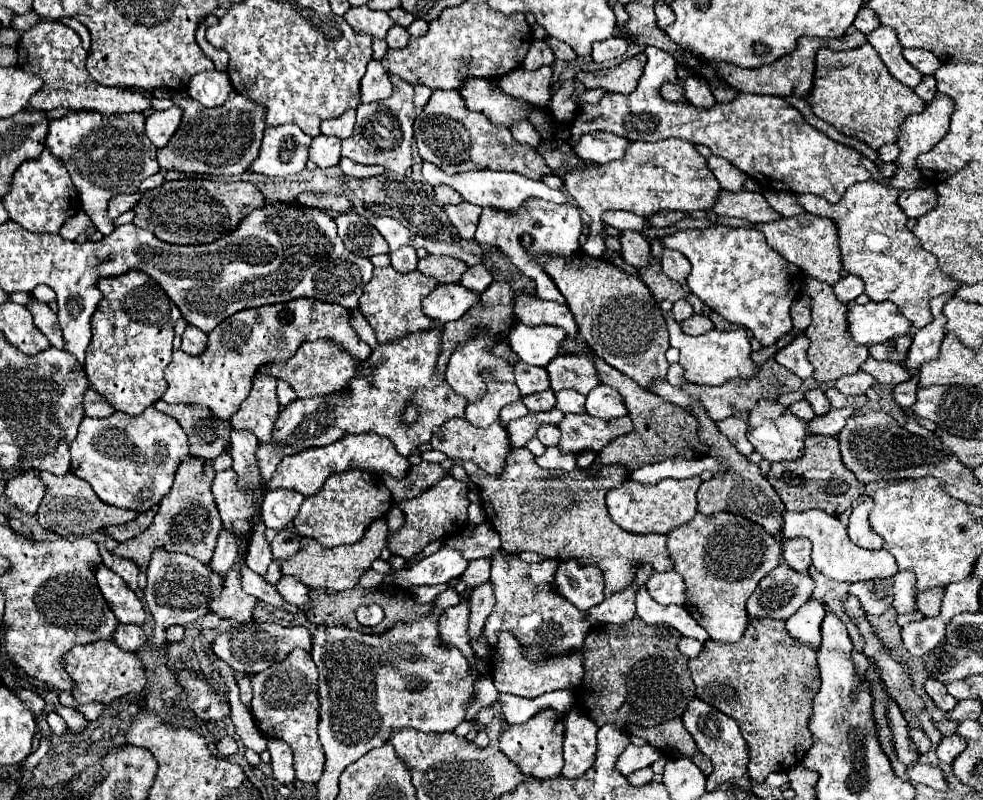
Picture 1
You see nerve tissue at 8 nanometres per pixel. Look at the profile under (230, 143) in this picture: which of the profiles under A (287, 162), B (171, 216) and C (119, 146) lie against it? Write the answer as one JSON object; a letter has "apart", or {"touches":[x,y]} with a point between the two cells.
{"A":{"touches":[259,148]},"B":{"touches":[226,178]},"C":{"touches":[157,160]}}

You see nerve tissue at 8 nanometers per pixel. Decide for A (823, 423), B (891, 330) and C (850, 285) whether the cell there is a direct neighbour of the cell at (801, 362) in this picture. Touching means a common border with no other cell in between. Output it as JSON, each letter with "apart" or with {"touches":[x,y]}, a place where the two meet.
{"A":"apart","B":"apart","C":"apart"}

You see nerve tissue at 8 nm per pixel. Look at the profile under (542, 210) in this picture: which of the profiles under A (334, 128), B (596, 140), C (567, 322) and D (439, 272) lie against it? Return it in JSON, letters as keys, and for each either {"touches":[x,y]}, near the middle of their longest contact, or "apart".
{"A":"apart","B":"apart","C":{"touches":[550,300]},"D":"apart"}

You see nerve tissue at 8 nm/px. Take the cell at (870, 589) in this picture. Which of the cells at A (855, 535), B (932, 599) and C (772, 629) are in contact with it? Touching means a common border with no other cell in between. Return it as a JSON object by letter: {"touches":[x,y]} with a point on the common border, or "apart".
{"A":"apart","B":"apart","C":"apart"}

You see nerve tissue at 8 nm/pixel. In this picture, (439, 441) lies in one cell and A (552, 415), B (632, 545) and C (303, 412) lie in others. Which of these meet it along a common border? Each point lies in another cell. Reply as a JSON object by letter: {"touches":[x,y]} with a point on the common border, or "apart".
{"A":{"touches":[509,437]},"B":{"touches":[486,471]},"C":{"touches":[443,424]}}

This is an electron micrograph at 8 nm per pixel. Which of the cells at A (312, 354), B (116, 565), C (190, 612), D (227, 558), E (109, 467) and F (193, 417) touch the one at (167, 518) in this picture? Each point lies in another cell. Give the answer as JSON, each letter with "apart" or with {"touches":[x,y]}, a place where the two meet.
{"A":"apart","B":{"touches":[126,558]},"C":{"touches":[176,552]},"D":{"touches":[215,545]},"E":{"touches":[173,483]},"F":{"touches":[200,457]}}

